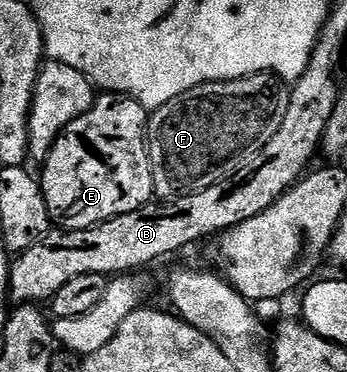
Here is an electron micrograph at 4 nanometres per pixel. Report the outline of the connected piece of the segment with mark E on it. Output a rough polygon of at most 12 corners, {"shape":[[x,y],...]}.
{"shape":[[104,93],[56,138],[53,224],[97,227],[153,198],[150,115]]}

